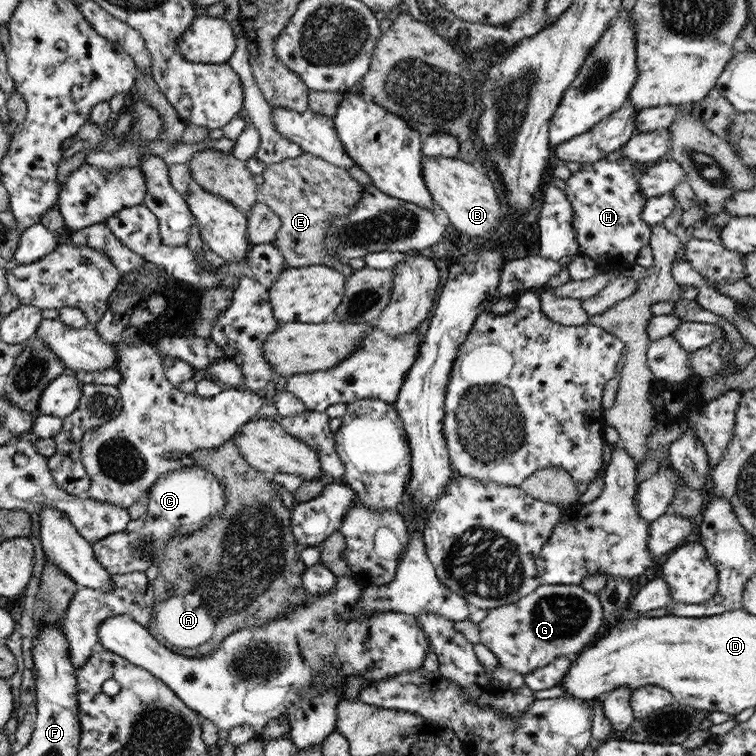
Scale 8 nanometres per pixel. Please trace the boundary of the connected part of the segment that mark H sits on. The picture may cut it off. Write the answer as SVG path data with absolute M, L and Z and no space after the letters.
M615 150L593 163L581 163L579 169L571 173L566 180L564 192L573 212L572 228L578 243L578 253L589 257L599 272L622 272L628 269L631 265L635 265L641 248L649 245L651 228L641 219L646 199L637 185L639 167L642 171L645 166L633 163L621 151Z

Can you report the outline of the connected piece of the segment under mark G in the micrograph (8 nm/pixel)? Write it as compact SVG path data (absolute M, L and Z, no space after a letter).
M540 584L518 601L489 609L486 617L478 622L477 628L479 642L495 655L498 666L525 676L529 671L549 664L553 658L577 655L583 646L592 642L601 622L603 611L598 596L585 591L580 584Z

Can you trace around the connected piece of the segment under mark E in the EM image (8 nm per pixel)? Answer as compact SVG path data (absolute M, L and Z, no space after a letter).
M308 152L269 163L262 177L263 183L258 188L258 194L261 202L279 218L280 228L272 244L280 251L286 266L299 268L323 264L338 268L338 261L329 257L320 246L322 234L330 218L347 215L357 205L362 186L349 176L347 169L333 166Z

